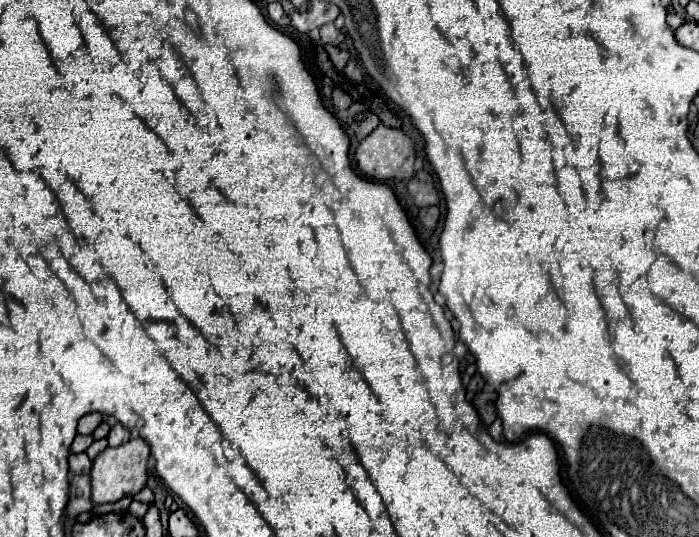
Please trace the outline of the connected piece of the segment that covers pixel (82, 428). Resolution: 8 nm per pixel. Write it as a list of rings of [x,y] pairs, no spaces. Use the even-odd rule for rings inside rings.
[[[86,414],[82,416],[82,420],[78,422],[78,434],[92,434],[98,424],[102,422],[102,414]]]

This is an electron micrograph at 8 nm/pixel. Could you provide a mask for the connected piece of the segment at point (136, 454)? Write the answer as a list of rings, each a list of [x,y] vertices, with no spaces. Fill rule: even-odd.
[[[116,424],[108,434],[108,444],[116,448],[108,446],[92,462],[90,480],[92,480],[92,502],[94,504],[118,502],[124,496],[138,494],[146,486],[146,460],[150,456],[148,444],[142,438],[134,438],[130,442],[128,440],[130,440],[130,432],[122,424]]]

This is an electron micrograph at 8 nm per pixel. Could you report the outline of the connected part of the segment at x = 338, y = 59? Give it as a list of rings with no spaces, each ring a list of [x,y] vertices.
[[[336,46],[326,48],[326,52],[328,52],[330,62],[334,64],[334,68],[336,68],[338,72],[342,72],[342,70],[344,70],[344,66],[346,66],[346,62],[348,62],[348,52],[346,52],[346,50],[338,50]]]

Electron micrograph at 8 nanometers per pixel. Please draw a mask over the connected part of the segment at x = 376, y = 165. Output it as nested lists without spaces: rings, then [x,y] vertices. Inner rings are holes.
[[[380,124],[356,148],[356,166],[366,176],[386,182],[388,178],[410,180],[414,176],[412,140],[396,128]]]

